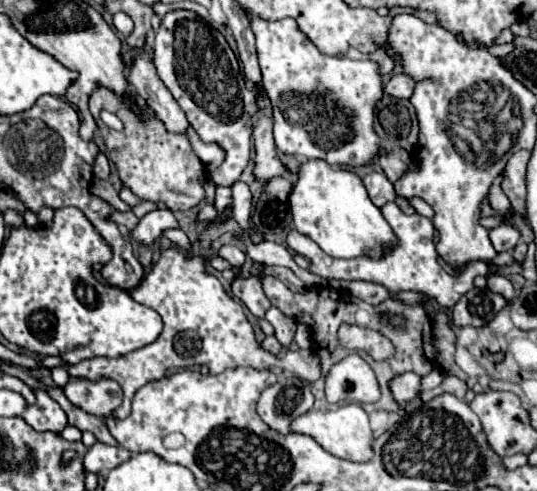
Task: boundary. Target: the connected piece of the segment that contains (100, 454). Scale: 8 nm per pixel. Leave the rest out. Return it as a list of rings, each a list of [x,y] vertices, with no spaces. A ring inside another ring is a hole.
[[[95,443],[87,455],[85,455],[85,469],[91,473],[105,473],[121,463],[125,463],[131,457],[131,453],[123,447],[113,447],[113,445],[105,445],[105,443]]]

